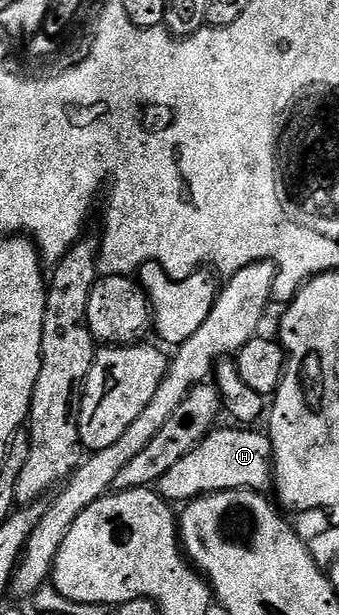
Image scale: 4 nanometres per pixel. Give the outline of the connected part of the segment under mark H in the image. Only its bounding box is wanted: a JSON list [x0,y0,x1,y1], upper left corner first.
[156,427,273,502]

